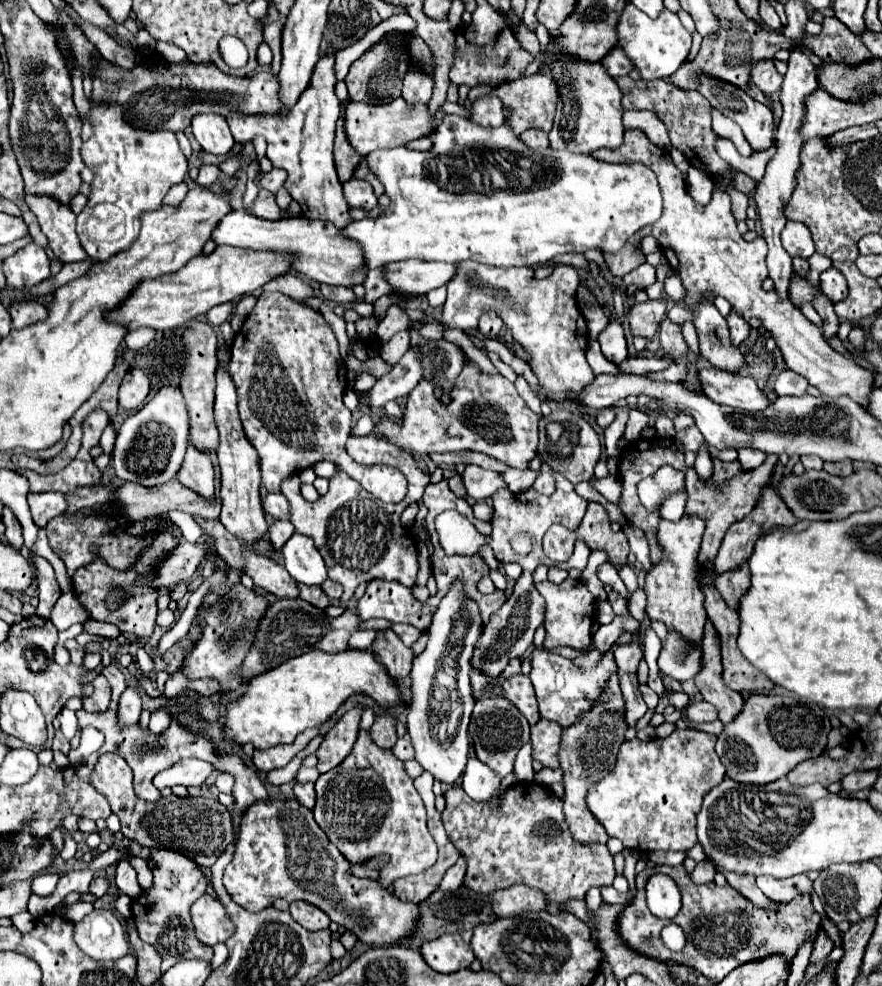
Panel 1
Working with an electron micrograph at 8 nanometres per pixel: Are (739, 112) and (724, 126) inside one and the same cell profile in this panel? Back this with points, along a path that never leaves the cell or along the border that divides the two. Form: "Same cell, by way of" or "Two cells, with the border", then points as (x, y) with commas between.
Two cells, with the border (712, 108), (718, 109), (725, 117), (731, 118), (741, 127), (743, 135), (749, 141), (754, 152)

